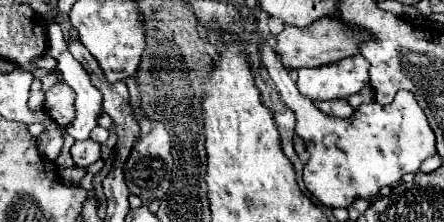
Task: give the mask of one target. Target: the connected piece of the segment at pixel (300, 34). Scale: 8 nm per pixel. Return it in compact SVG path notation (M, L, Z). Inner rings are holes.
M323 16L323 20L315 20L315 24L309 24L305 28L287 26L285 24L283 32L279 32L275 36L275 40L277 40L275 52L277 52L279 60L283 62L283 66L287 70L297 70L297 68L305 68L305 66L323 66L323 64L337 62L341 58L359 54L359 48L357 46L365 38L367 38L365 32L355 30L355 28L349 28L349 26L345 26L337 18Z

